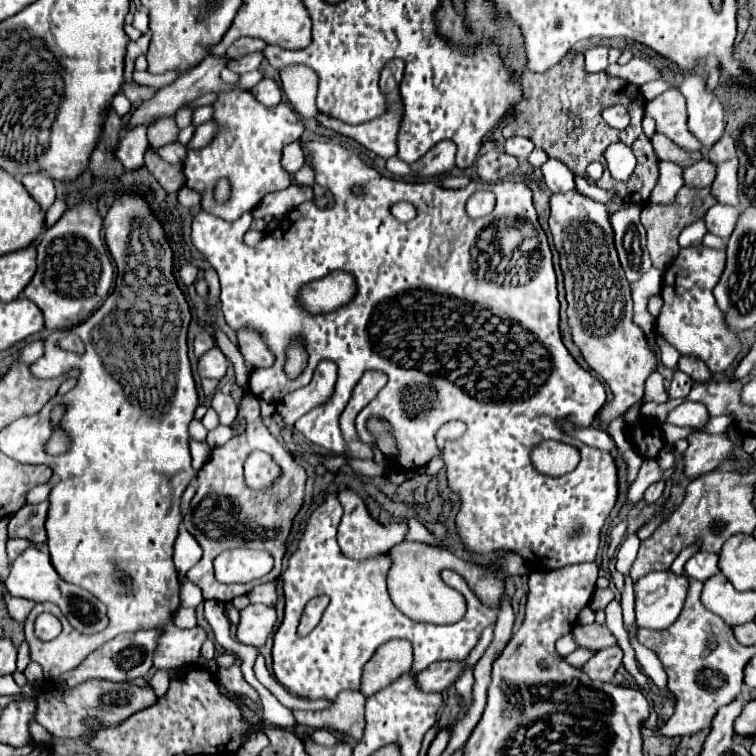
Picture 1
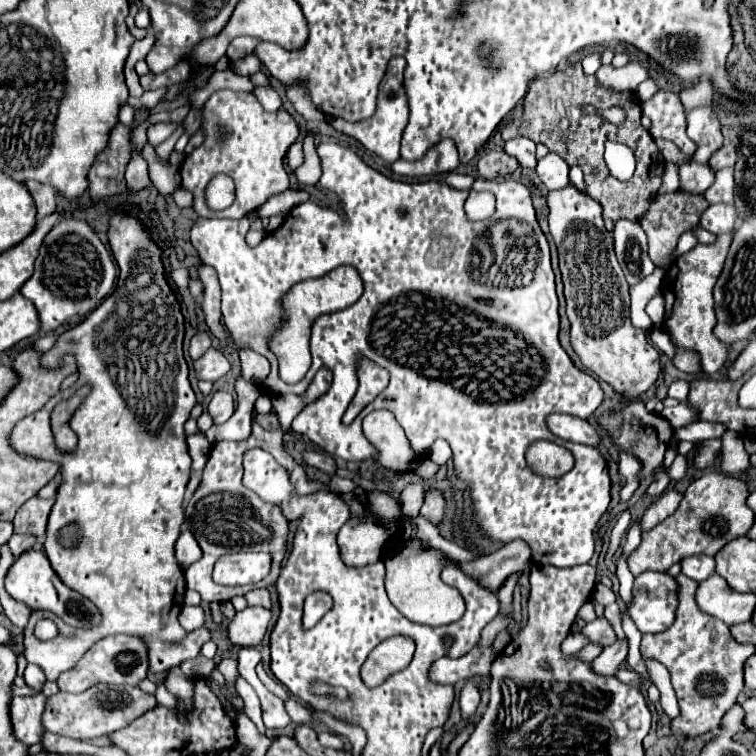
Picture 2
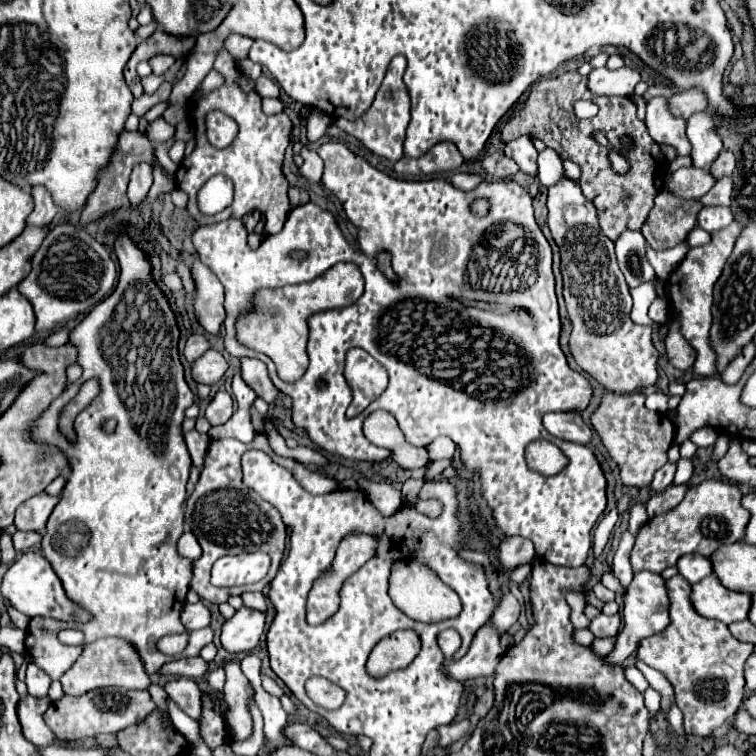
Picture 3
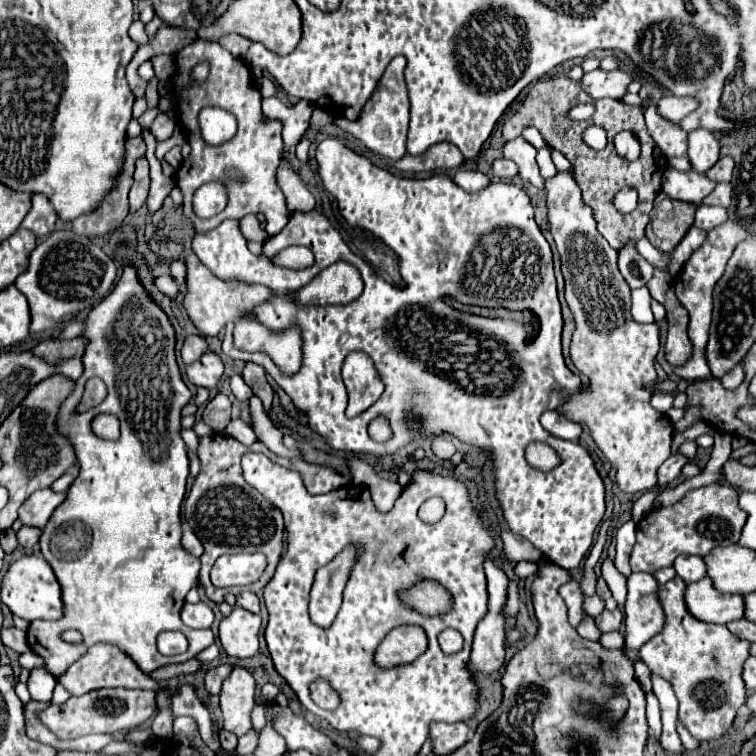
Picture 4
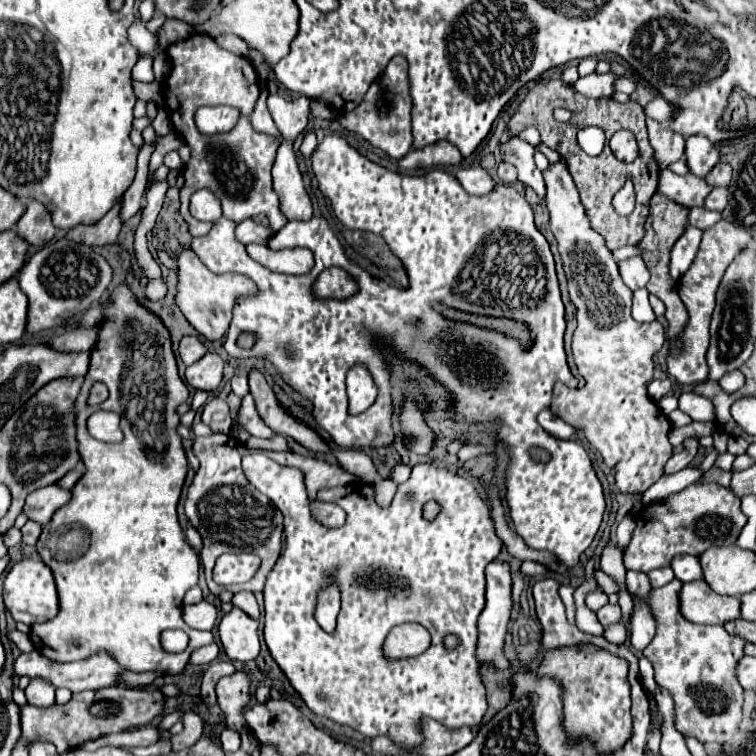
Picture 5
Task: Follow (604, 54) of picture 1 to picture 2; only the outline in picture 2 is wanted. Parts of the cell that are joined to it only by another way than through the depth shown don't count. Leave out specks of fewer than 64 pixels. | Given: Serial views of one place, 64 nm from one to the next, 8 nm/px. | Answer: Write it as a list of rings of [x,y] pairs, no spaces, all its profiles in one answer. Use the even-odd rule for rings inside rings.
[[[592,52],[592,54],[588,54],[588,56],[582,60],[582,66],[584,66],[584,72],[586,72],[586,74],[596,74],[596,72],[598,72],[598,68],[602,66],[600,56],[602,56],[602,52]]]

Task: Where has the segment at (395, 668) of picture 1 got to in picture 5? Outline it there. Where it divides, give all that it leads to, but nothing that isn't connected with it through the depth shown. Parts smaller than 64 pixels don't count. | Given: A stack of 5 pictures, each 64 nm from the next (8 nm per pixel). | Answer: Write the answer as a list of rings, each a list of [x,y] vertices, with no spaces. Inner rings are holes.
[[[400,624],[390,630],[384,642],[386,658],[418,656],[430,646],[430,634],[420,624]]]

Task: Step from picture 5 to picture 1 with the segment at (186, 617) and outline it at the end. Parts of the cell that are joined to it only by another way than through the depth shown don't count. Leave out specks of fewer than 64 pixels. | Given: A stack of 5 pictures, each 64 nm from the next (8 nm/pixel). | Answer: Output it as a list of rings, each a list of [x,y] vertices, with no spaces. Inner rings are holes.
[[[180,608],[174,618],[172,618],[174,626],[178,628],[194,628],[196,626],[196,612],[192,608]]]

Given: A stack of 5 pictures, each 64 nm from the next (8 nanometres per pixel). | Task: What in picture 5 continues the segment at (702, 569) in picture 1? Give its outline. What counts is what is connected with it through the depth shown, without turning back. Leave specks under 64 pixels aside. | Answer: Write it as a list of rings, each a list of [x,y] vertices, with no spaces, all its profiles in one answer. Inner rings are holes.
[[[676,556],[672,560],[672,570],[682,582],[694,582],[702,578],[702,566],[696,556]]]

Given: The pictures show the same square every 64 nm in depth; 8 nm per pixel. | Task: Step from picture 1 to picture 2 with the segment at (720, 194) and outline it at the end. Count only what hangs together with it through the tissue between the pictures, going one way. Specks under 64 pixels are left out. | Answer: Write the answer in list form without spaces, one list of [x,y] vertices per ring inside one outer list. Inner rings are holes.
[[[722,168],[716,172],[714,184],[704,192],[710,204],[734,204],[734,168]]]

